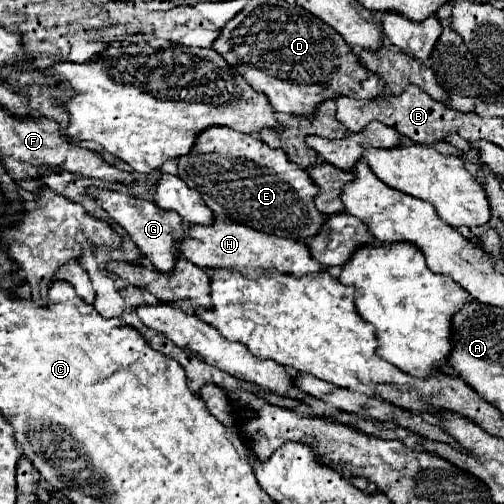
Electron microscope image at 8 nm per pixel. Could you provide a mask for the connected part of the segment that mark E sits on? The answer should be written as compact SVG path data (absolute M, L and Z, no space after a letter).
M210 126L204 128L190 150L190 154L178 156L178 176L194 190L200 192L206 206L216 214L216 218L228 220L228 222L240 222L254 230L270 232L276 236L292 238L298 242L306 242L310 236L314 236L324 220L324 214L314 208L314 194L316 186L310 182L310 176L306 170L302 170L298 164L290 162L286 154L278 148L270 148L262 140L254 138L252 134L236 132L228 126Z

